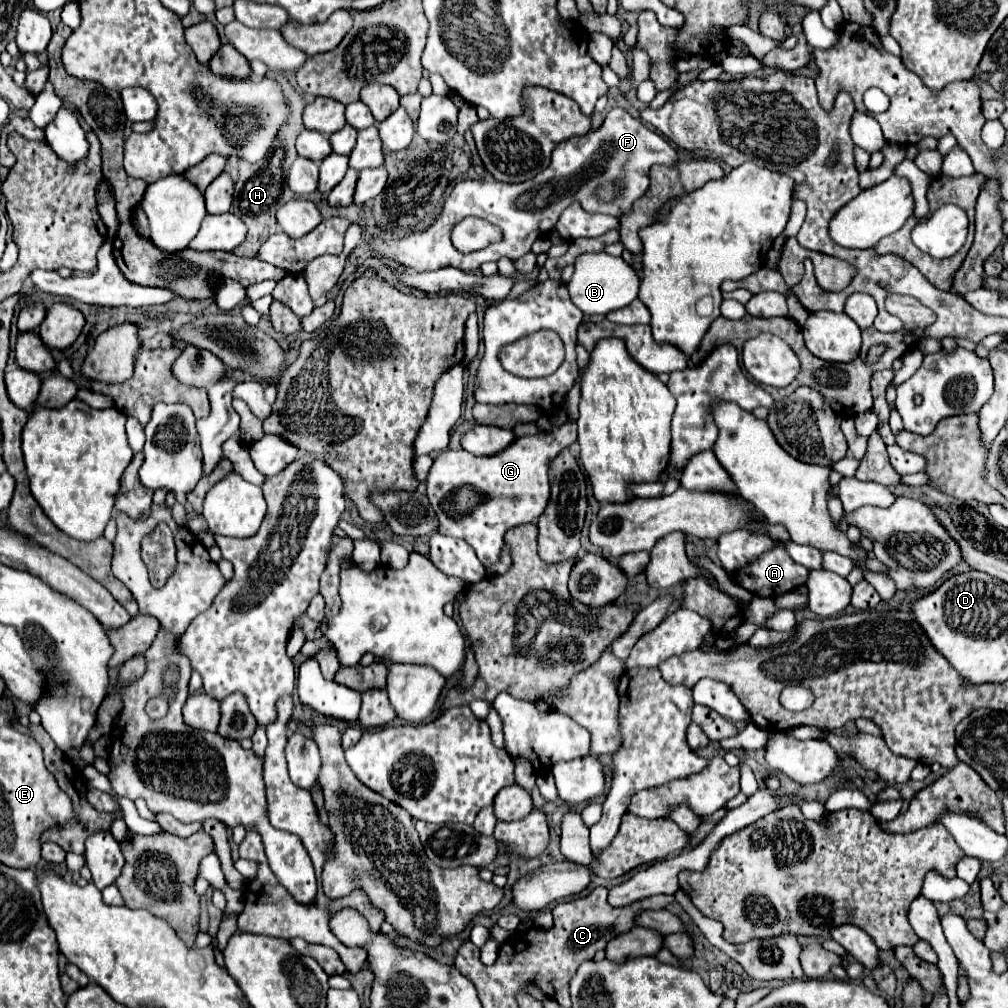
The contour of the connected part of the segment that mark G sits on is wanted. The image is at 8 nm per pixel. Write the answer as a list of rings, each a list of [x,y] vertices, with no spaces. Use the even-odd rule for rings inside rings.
[[[566,420],[550,432],[540,430],[534,436],[516,438],[492,456],[474,456],[466,450],[438,454],[426,478],[426,496],[438,516],[440,534],[466,540],[486,568],[496,564],[504,546],[504,532],[524,522],[538,522],[550,500],[550,464],[572,442],[576,442],[576,422]]]

